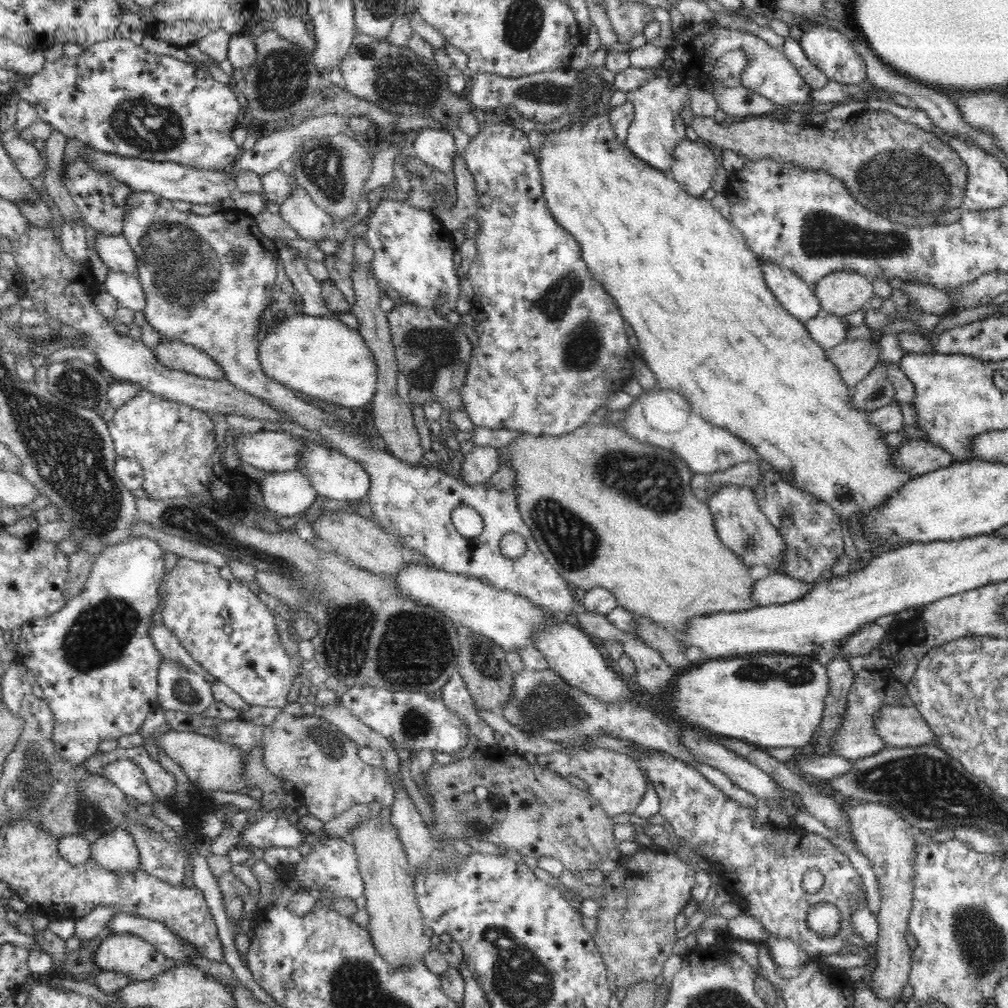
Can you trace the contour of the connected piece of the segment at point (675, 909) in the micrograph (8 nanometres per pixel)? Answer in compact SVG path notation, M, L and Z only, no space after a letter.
M639 846L634 854L616 855L616 859L617 868L606 873L601 884L603 903L595 916L597 928L592 936L607 968L611 993L618 987L626 989L638 982L654 982L656 976L660 976L664 962L673 954L674 944L682 936L676 931L674 920L692 899L690 892L696 884L694 867L675 852L644 852Z

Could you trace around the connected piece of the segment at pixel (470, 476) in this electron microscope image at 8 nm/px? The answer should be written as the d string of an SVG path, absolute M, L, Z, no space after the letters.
M474 446L471 452L465 453L461 469L454 473L462 482L474 484L487 483L499 469L499 454L496 447Z

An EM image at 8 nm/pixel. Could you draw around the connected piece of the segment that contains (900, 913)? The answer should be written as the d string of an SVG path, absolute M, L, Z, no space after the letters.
M863 801L848 809L848 827L858 850L870 861L880 888L879 937L876 945L877 965L872 981L866 984L882 1002L897 1003L904 998L904 986L908 984L912 968L912 951L906 941L908 918L912 908L914 890L914 858L916 858L916 828L910 825L896 810L880 803Z

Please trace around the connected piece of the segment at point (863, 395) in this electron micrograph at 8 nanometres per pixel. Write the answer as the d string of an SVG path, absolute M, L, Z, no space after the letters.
M889 361L878 363L864 380L852 388L851 406L856 410L873 411L892 402L895 390L887 377L890 365L894 364Z

